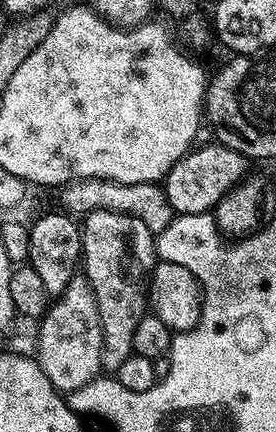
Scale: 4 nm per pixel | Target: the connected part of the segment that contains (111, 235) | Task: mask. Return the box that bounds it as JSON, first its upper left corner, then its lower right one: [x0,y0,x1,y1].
[81,209,137,372]

